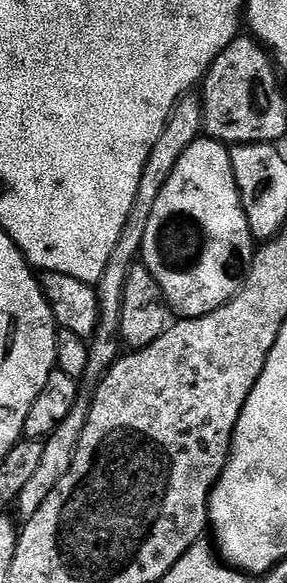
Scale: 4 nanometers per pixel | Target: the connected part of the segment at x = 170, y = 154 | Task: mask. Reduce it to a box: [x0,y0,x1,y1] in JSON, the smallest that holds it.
[86,93,203,381]

